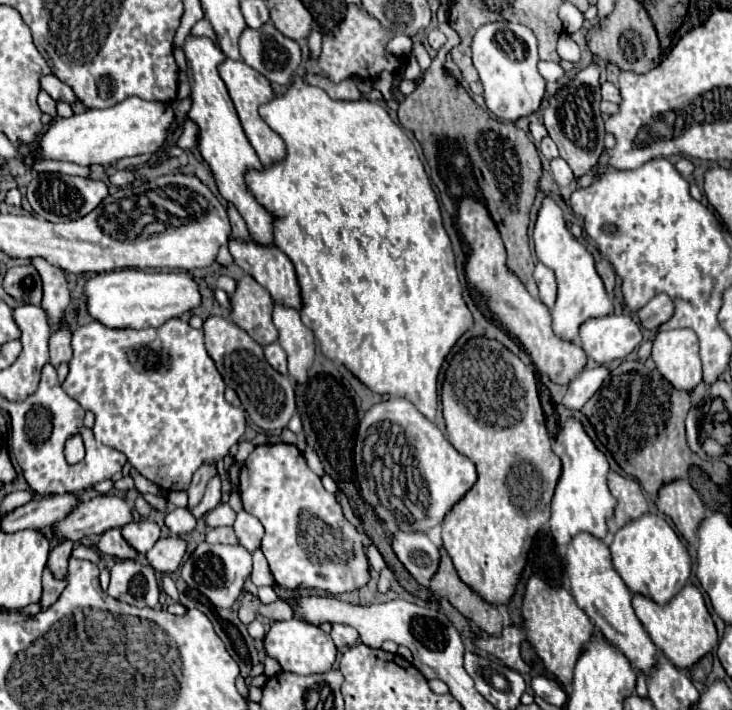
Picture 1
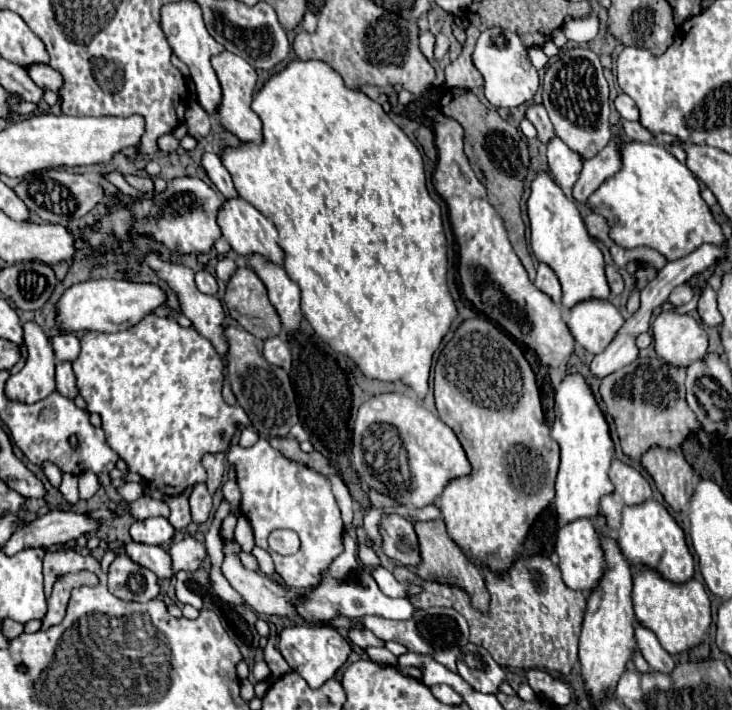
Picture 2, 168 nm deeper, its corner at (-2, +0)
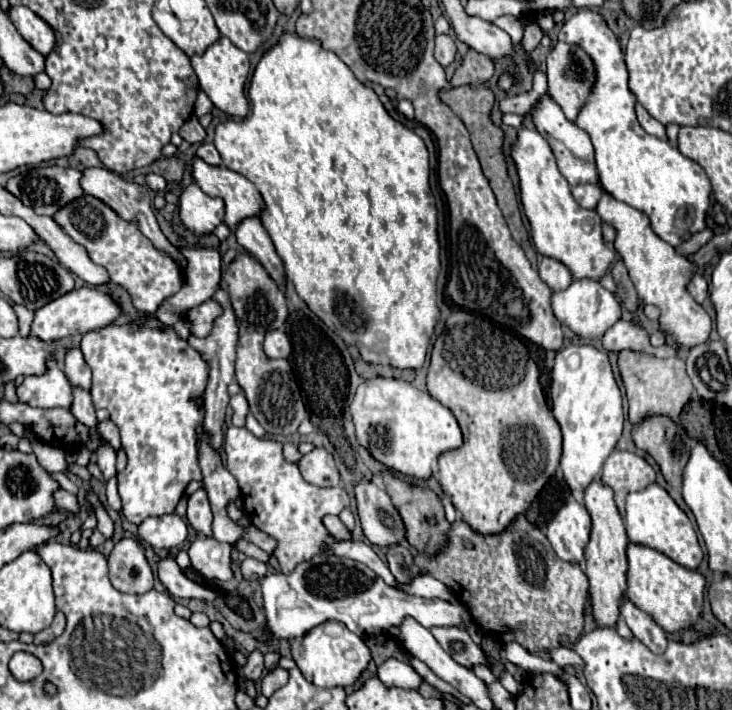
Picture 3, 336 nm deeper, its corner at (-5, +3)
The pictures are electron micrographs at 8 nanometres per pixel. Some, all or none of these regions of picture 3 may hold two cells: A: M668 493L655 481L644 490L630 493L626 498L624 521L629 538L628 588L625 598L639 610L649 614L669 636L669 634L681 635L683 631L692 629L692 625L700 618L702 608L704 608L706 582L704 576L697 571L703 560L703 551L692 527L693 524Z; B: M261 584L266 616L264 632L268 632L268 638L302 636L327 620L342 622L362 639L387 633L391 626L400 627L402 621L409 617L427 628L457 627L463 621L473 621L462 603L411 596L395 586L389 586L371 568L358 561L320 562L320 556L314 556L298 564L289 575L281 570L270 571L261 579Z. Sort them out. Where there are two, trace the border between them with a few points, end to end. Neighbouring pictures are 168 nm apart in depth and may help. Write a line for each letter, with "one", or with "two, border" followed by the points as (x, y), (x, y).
A: two, border (629, 542), (646, 545), (661, 551), (681, 565), (696, 570)
B: one

